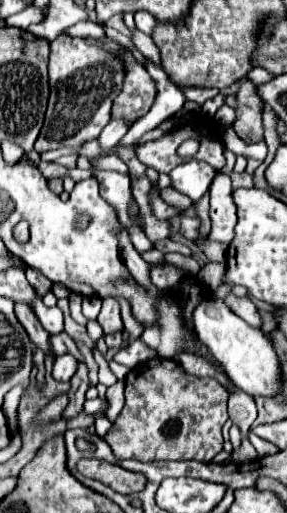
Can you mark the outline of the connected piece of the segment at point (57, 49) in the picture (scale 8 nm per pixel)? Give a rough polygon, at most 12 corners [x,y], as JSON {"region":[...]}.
{"region":[[50,42],[35,150],[81,146],[111,120],[125,66],[101,44]]}

